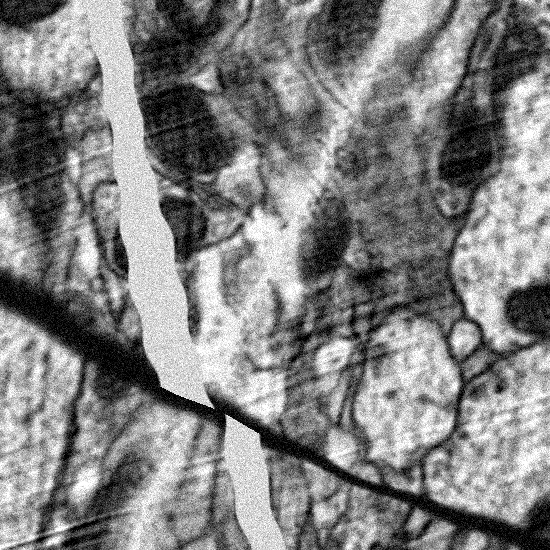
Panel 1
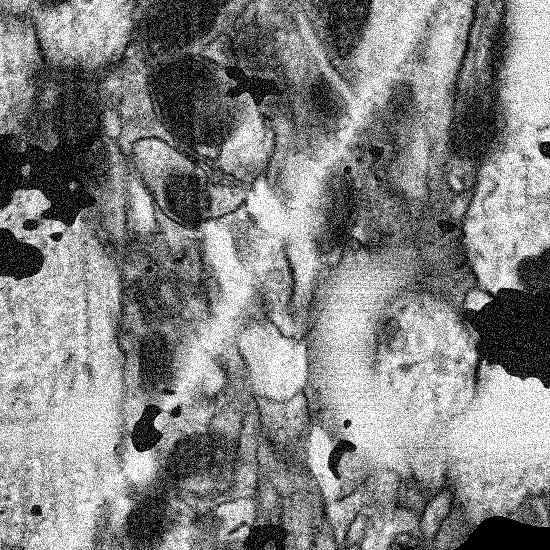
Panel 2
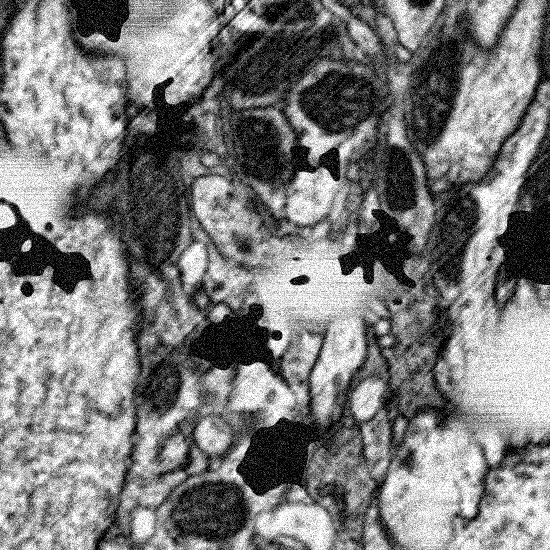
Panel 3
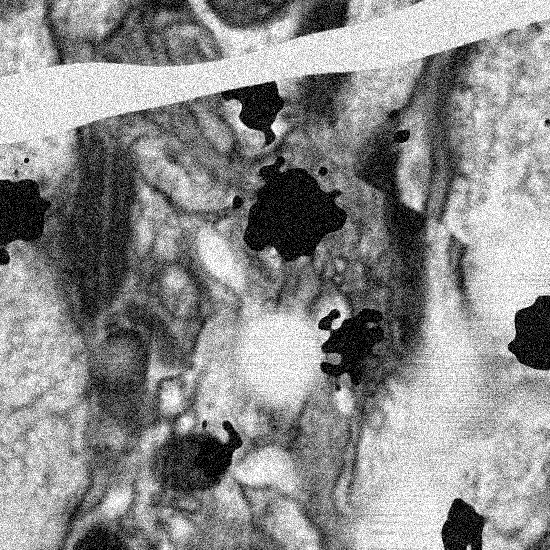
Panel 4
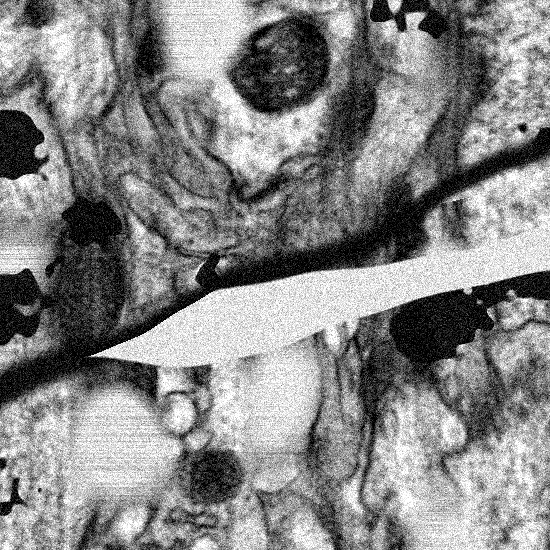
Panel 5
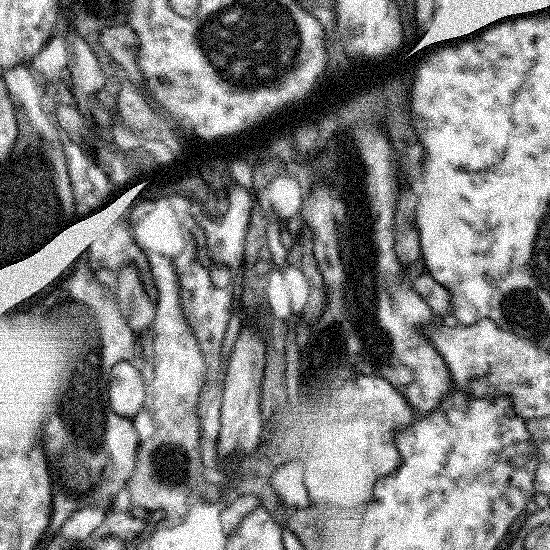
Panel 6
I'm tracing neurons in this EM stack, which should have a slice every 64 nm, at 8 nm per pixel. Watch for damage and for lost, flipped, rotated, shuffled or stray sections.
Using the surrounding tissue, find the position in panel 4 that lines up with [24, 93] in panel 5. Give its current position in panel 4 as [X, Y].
[26, 16]

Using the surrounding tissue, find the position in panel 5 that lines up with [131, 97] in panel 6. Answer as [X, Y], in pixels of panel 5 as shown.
[185, 156]

